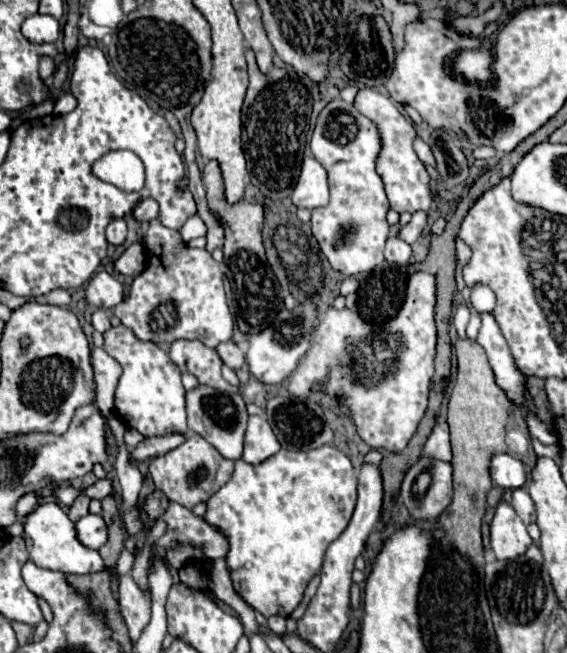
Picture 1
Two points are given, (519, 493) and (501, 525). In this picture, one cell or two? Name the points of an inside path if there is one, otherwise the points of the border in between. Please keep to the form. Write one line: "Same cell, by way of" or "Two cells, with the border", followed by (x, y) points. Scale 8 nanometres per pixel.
Two cells, with the border (511, 503), (516, 514), (527, 525)

